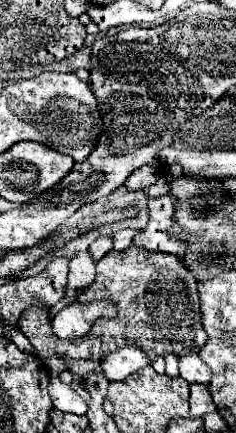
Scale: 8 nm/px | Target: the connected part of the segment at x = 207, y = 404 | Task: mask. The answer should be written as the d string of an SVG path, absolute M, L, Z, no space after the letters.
M190 385L190 417L202 417L214 413L214 401L206 385Z

